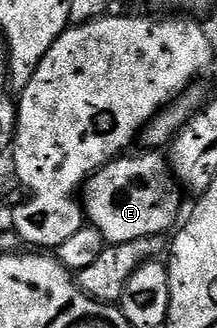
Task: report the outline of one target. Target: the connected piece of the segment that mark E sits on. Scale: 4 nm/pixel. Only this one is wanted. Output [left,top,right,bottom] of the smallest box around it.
[81,149,183,245]

